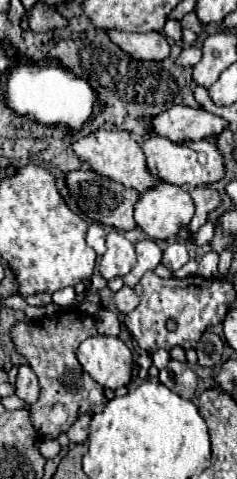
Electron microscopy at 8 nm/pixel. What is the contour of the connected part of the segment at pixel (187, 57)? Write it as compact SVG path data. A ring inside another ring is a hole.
M185 47L181 57L177 59L177 65L197 65L201 61L201 49L197 47Z

